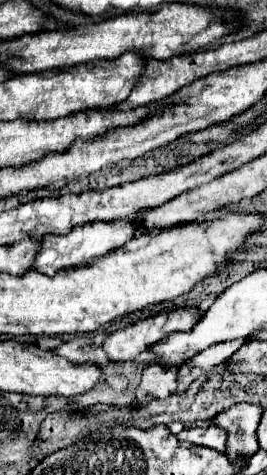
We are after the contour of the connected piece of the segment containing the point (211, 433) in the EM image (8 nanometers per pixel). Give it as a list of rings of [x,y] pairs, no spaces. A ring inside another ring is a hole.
[[[216,426],[210,428],[186,428],[178,434],[178,440],[186,440],[190,444],[198,446],[208,446],[218,452],[226,450],[226,432],[218,430]]]

